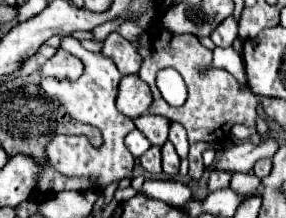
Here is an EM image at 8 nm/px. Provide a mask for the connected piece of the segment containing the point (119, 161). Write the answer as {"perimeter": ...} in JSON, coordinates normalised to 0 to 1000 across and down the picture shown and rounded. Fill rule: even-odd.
{"perimeter":[[[245,165],[217,179],[210,216],[276,266],[297,294],[297,330],[269,367],[150,358],[143,394],[171,440],[199,450],[262,550],[339,578],[360,615],[360,670],[325,679],[311,661],[311,642],[290,624],[192,624],[164,670],[164,725],[171,725],[171,752],[199,789],[213,789],[227,807],[311,807],[332,826],[332,844],[339,844],[332,862],[360,872],[395,826],[430,826],[430,817],[458,807],[465,743],[472,743],[472,725],[458,716],[458,697],[430,661],[437,615],[472,596],[472,569],[458,541],[430,532],[402,495],[402,440],[409,440],[409,394],[423,376],[423,330],[409,321],[395,275],[381,275],[360,248],[332,248],[332,239],[297,229],[276,188]],[[255,211],[262,211],[262,229],[255,229]]]}

